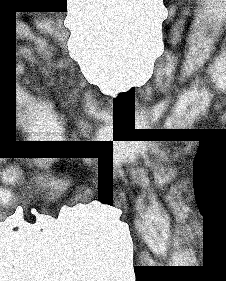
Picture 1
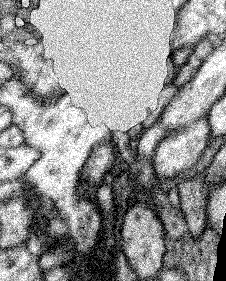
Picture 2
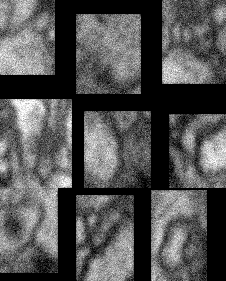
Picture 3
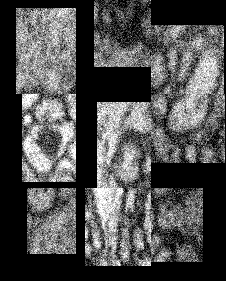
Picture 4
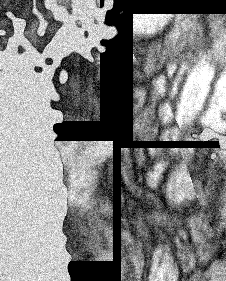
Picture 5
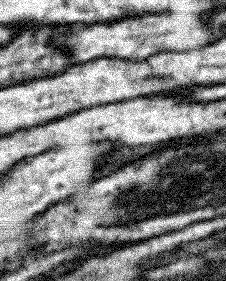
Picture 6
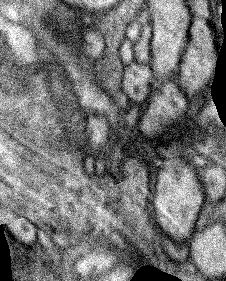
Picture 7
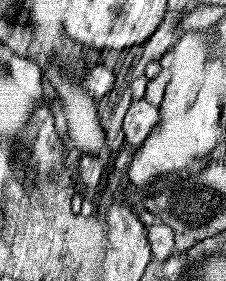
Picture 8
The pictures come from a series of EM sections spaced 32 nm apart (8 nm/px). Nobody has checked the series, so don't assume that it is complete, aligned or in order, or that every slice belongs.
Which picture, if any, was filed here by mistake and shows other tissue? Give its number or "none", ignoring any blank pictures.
6

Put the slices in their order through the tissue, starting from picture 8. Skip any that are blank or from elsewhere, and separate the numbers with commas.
8, 7, 1, 5, 2, 3, 4

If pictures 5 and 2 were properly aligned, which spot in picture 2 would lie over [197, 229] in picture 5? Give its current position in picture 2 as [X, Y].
[188, 194]

